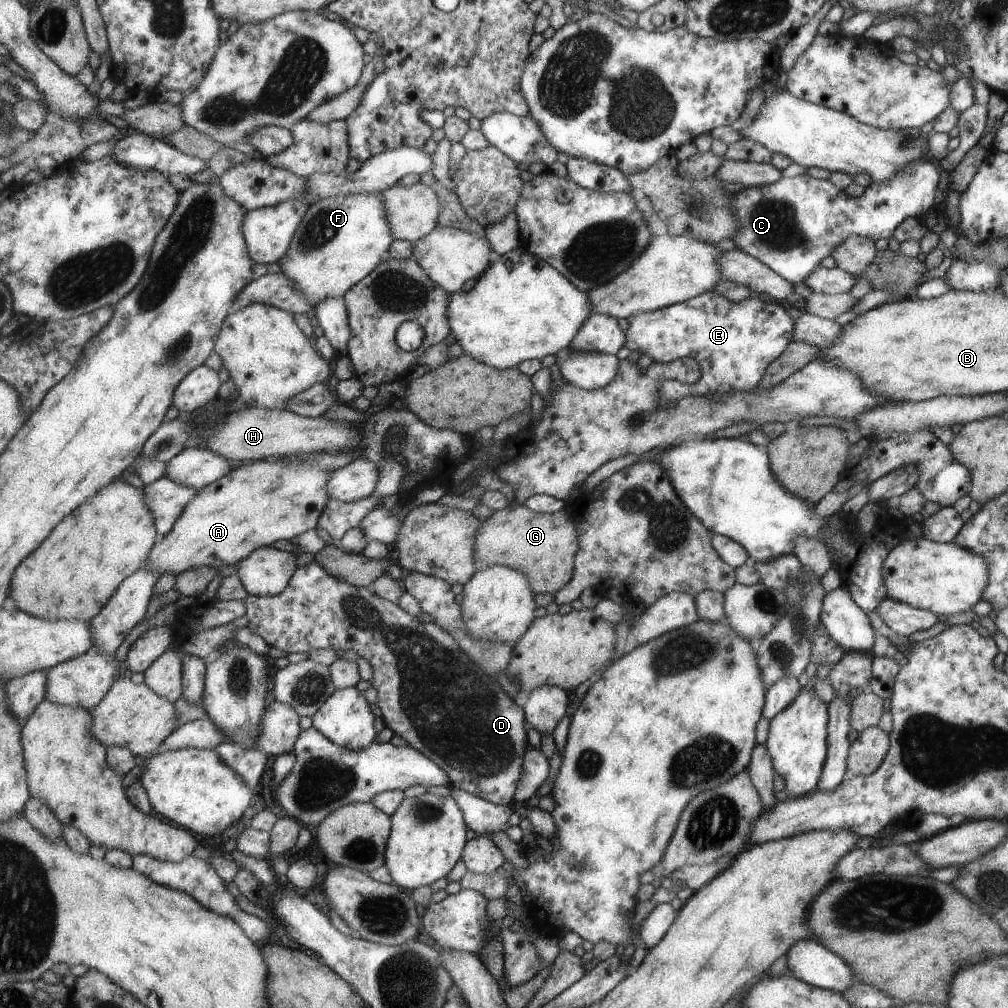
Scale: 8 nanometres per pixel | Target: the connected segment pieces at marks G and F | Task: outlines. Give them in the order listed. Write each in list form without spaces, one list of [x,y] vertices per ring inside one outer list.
[[[510,504],[483,521],[483,528],[477,536],[475,560],[478,570],[498,565],[521,570],[530,578],[535,593],[556,594],[574,579],[579,550],[579,530],[565,510],[555,514],[537,514],[525,505]]]
[[[367,192],[340,195],[319,200],[310,206],[299,230],[295,233],[291,250],[278,264],[281,273],[293,280],[301,292],[307,294],[307,300],[315,308],[321,300],[326,300],[329,296],[347,295],[355,284],[374,272],[374,269],[385,261],[391,250],[391,244],[394,242],[395,232],[391,230],[390,209],[387,208],[387,200],[383,200],[383,196],[379,196],[379,193],[367,194]]]

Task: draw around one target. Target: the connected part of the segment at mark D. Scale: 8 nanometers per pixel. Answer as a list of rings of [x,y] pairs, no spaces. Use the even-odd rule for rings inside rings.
[[[314,560],[310,564],[299,567],[298,571],[295,572],[293,578],[291,578],[289,586],[285,588],[284,592],[279,595],[253,595],[246,599],[246,607],[248,608],[246,617],[249,620],[246,628],[262,637],[270,647],[276,647],[286,653],[293,652],[311,652],[311,650],[321,649],[332,649],[337,653],[344,653],[348,650],[352,650],[357,653],[360,657],[365,658],[369,664],[373,667],[374,675],[371,680],[371,684],[377,690],[378,693],[378,707],[382,711],[382,718],[384,724],[389,727],[394,733],[400,735],[410,746],[417,748],[420,752],[423,752],[425,756],[429,756],[431,760],[437,762],[441,768],[445,769],[451,783],[457,788],[463,788],[475,796],[479,796],[488,802],[505,805],[507,807],[515,804],[515,794],[518,792],[519,780],[523,777],[523,756],[527,753],[528,736],[527,726],[528,721],[526,713],[521,705],[518,705],[515,699],[511,698],[503,686],[497,682],[497,678],[489,676],[481,670],[481,666],[477,666],[473,660],[469,660],[461,646],[457,644],[454,636],[451,636],[450,632],[443,630],[439,624],[421,622],[419,618],[409,614],[399,606],[399,603],[390,602],[385,598],[379,596],[373,590],[373,587],[365,586],[354,586],[347,582],[347,580],[339,580],[338,577],[332,576],[327,572],[327,568],[323,568],[318,561]]]

